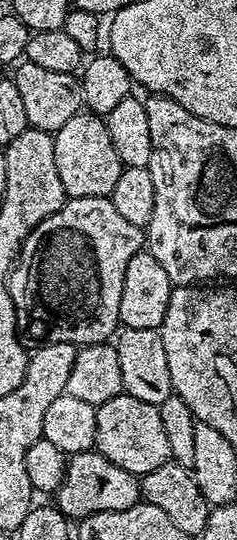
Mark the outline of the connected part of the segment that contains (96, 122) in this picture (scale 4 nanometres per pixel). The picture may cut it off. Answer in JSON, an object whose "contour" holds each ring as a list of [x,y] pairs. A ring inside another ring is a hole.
{"contour":[[[92,113],[71,117],[71,121],[67,121],[67,125],[53,135],[53,144],[55,170],[59,172],[59,181],[63,181],[68,198],[112,196],[115,181],[119,181],[119,173],[123,168],[115,153],[115,145],[111,145],[104,118]]]}

